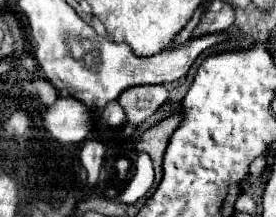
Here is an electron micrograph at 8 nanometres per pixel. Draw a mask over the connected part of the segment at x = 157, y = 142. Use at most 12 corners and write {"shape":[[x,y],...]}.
{"shape":[[179,113],[169,115],[137,141],[141,149],[151,157],[157,183],[161,181],[161,159],[165,145],[177,123]]}

